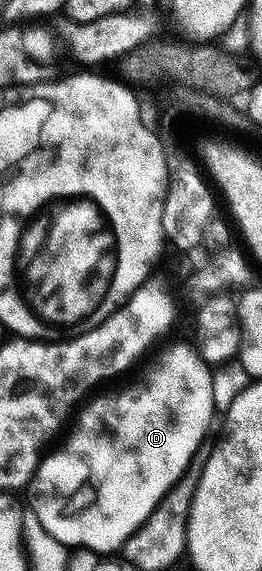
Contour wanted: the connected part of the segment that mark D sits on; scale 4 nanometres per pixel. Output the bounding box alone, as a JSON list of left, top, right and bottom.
[27,349,215,555]

